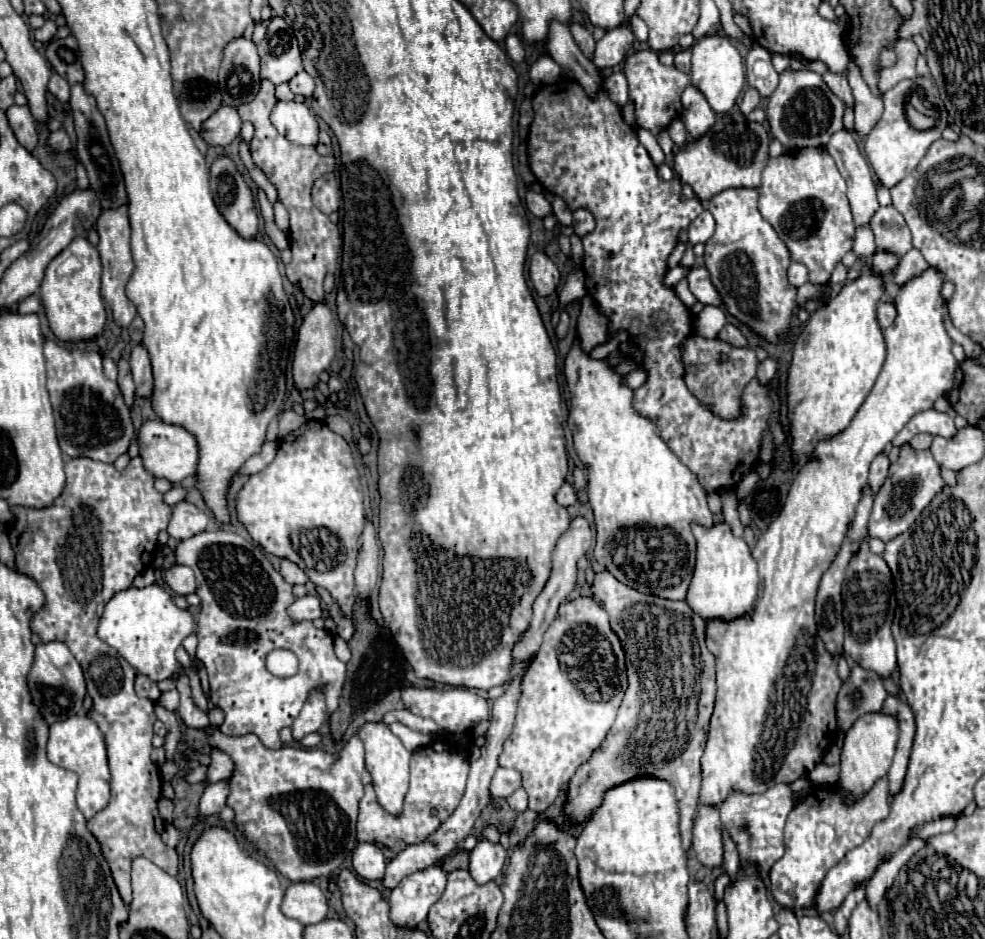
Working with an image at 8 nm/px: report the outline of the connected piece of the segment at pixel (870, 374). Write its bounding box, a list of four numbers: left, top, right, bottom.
[787,267,885,463]

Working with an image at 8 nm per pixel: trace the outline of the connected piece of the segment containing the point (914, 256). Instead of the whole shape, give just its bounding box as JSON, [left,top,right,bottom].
[893,249,929,285]

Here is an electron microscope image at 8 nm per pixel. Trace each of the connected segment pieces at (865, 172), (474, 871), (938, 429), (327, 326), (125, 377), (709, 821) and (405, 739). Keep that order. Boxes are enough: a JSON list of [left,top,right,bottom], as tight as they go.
[[827,129,879,227],[469,839,507,883],[893,409,957,445],[293,303,337,389],[119,359,135,407],[693,803,723,867],[389,722,432,751]]

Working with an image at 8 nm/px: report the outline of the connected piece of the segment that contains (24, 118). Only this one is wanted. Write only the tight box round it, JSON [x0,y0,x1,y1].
[7,105,37,151]

